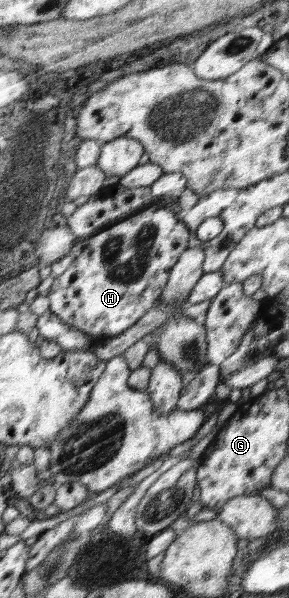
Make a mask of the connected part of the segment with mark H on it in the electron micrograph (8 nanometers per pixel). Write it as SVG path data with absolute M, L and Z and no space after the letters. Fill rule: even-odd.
M150 205L140 213L95 234L69 268L53 281L46 295L50 303L49 311L65 324L99 341L114 338L129 330L150 308L162 302L170 272L189 248L190 229L177 213L175 205Z

